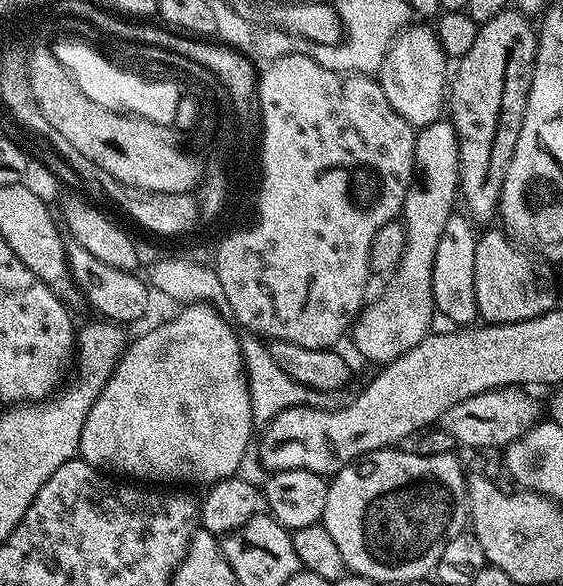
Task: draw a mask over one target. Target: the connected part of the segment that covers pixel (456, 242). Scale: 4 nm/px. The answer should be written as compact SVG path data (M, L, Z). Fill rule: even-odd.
M454 212L447 220L445 236L435 248L435 262L431 276L433 304L438 315L450 318L452 325L465 328L478 321L475 300L475 244L479 237L474 223L464 213ZM473 229L475 229L473 231Z

